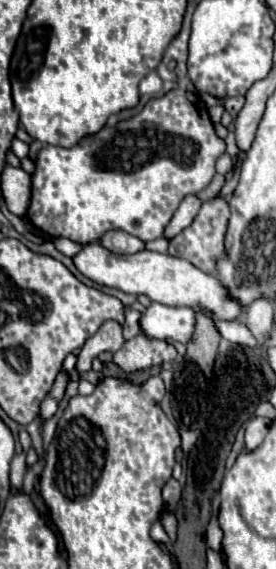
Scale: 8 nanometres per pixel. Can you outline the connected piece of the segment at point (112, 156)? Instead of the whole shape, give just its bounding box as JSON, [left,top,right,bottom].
[27,88,225,244]

